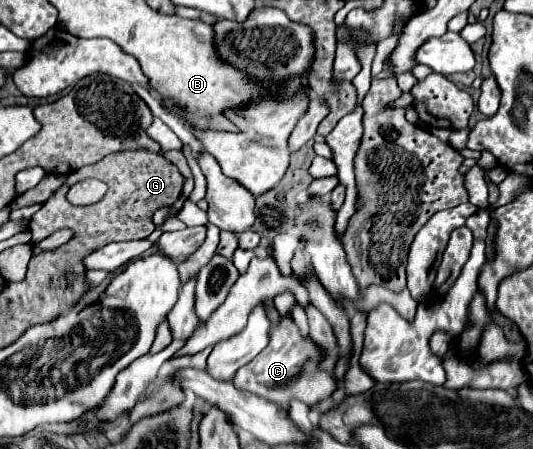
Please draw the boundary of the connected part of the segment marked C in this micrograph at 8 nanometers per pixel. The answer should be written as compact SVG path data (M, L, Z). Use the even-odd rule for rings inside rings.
M284 314L270 328L270 346L266 346L250 364L242 366L234 374L232 382L240 390L248 390L274 402L284 412L290 410L292 400L300 400L306 406L312 406L320 400L330 398L336 388L334 372L322 370L324 358L324 350L310 336L302 336L292 316Z

